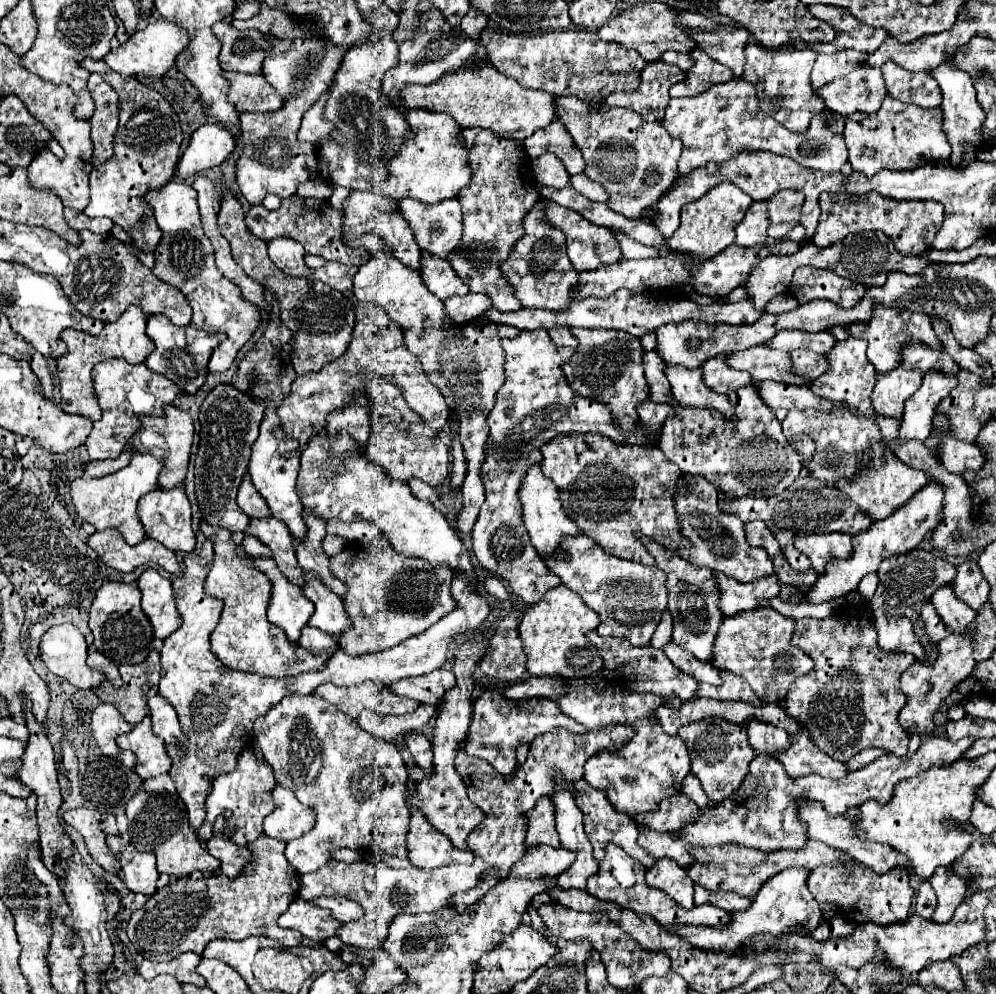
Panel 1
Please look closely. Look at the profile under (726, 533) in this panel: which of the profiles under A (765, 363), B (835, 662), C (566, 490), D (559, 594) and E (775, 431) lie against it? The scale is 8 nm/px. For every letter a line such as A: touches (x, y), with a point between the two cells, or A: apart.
A: apart
B: apart
C: touches (678, 517)
D: apart
E: touches (700, 475)

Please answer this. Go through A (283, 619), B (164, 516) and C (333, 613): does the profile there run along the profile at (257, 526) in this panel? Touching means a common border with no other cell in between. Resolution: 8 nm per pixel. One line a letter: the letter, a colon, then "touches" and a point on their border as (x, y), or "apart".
A: touches (283, 574)
B: apart
C: touches (305, 580)

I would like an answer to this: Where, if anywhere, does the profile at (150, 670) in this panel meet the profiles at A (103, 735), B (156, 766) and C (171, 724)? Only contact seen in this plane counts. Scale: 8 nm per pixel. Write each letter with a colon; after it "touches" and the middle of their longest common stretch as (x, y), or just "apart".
A: touches (119, 712)
B: touches (141, 720)
C: touches (147, 704)

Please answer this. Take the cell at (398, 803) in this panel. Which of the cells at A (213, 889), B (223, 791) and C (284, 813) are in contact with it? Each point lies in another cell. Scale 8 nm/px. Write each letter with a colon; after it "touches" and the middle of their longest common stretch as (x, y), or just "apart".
A: touches (288, 861)
B: touches (272, 771)
C: touches (301, 803)

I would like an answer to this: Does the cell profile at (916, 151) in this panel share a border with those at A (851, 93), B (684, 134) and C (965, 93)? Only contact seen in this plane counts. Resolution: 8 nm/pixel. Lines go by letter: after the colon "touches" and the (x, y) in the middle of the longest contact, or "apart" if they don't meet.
A: touches (866, 111)
B: touches (846, 147)
C: touches (945, 132)

